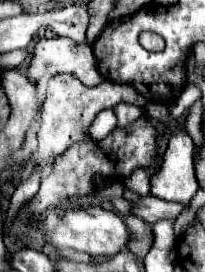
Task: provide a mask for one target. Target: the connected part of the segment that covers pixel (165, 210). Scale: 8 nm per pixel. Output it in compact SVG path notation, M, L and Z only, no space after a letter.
M146 196L140 200L140 204L134 204L134 214L142 218L148 224L154 224L158 220L174 220L178 214L182 214L188 208L188 204L178 202L166 202L154 196Z

